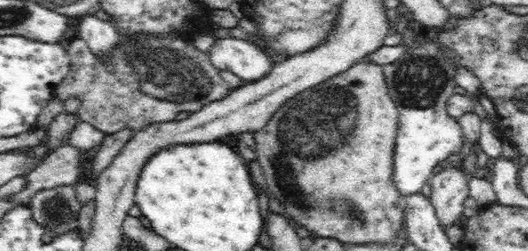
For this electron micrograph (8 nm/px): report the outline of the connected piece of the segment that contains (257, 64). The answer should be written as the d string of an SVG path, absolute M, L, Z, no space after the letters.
M226 38L215 41L212 51L212 65L220 69L229 69L241 80L256 82L274 69L276 60L270 52L262 50L258 44L238 38Z

